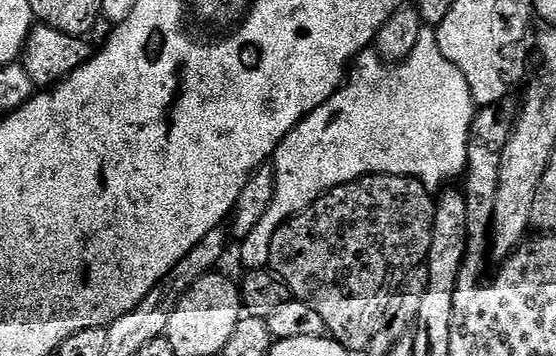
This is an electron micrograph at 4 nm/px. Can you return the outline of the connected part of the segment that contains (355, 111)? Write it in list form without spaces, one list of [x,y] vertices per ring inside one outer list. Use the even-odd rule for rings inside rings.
[[[426,28],[420,33],[418,48],[404,62],[389,64],[369,48],[354,59],[344,85],[314,112],[310,112],[282,140],[274,155],[276,187],[270,209],[250,236],[240,243],[240,262],[245,271],[262,270],[270,260],[270,244],[274,232],[283,222],[295,214],[301,214],[314,200],[327,190],[338,188],[347,182],[365,178],[367,174],[401,174],[416,178],[427,190],[436,192],[447,187],[456,177],[468,169],[468,141],[472,122],[476,118],[477,105],[472,101],[471,86],[458,67],[443,56],[436,31]]]

